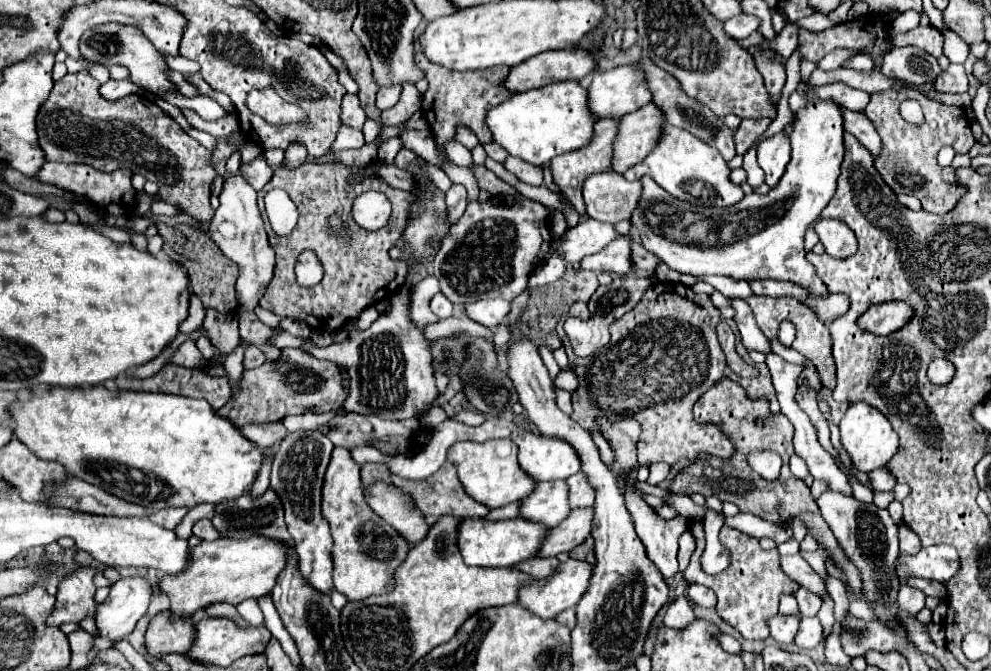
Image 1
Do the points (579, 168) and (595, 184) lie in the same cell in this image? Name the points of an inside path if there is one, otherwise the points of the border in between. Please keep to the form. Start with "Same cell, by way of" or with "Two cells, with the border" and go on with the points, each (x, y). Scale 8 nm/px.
Two cells, with the border (586, 217), (586, 206), (583, 198), (584, 181), (594, 173), (603, 173), (611, 170)

